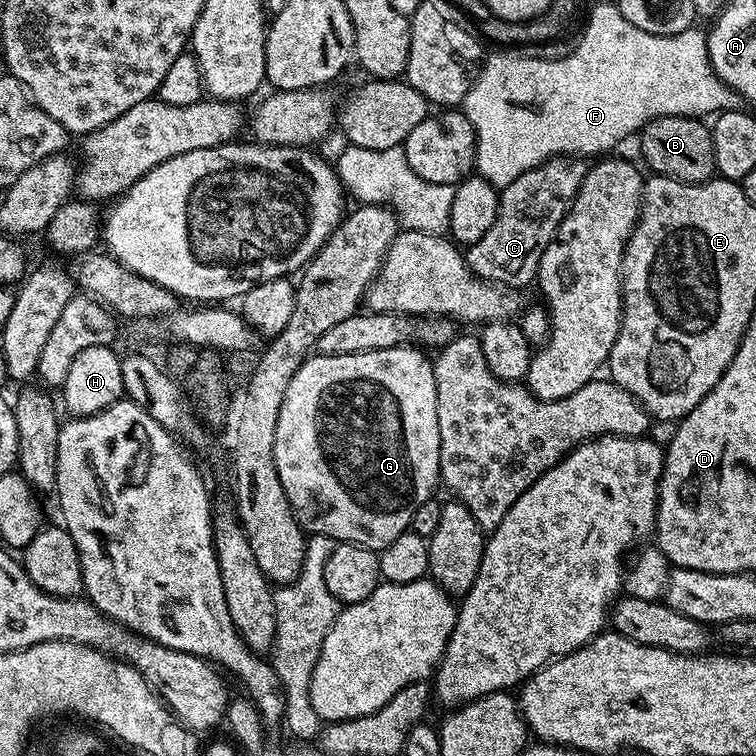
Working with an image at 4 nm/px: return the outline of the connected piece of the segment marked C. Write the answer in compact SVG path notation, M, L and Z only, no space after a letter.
M554 156L545 164L539 164L536 168L526 170L526 174L514 178L514 182L510 182L510 186L506 186L499 193L500 212L494 218L494 226L490 226L490 230L486 230L486 234L482 234L478 242L467 245L466 259L472 273L483 280L492 281L493 284L505 284L507 288L517 290L524 290L528 283L533 283L542 262L542 254L555 238L588 169L589 165L581 157Z

